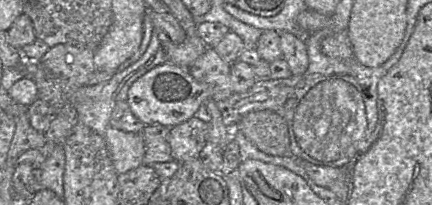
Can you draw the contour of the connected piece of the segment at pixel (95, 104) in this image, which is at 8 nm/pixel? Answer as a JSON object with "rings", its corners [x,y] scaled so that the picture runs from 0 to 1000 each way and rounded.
{"rings":[[[356,132],[350,200],[333,263],[317,298],[280,351],[269,351],[243,400],[183,424],[162,459],[160,498],[178,541],[178,585],[218,634],[229,659],[241,663],[243,639],[252,615],[257,556],[266,512],[275,493],[294,488],[296,444],[303,415],[338,351],[382,302],[387,302],[387,273],[370,200],[366,151]]]}

